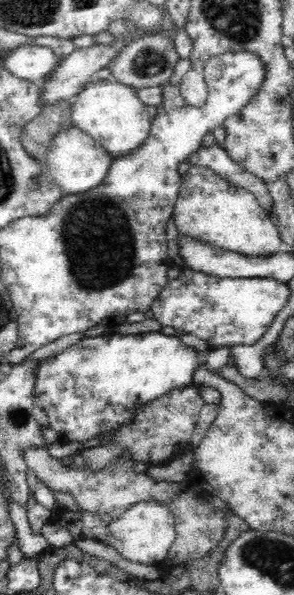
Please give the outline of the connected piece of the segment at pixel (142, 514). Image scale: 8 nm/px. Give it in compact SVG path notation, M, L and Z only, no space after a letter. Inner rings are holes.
M147 501L131 505L115 521L108 524L108 543L123 559L133 563L158 565L167 559L167 553L176 539L173 513L161 503Z

